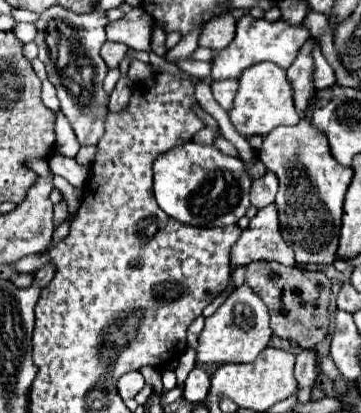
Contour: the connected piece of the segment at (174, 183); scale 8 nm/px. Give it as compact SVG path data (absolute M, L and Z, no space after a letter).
M185 143L159 155L153 163L155 199L159 207L179 223L223 227L237 223L249 207L251 179L239 159L221 153L213 145Z

